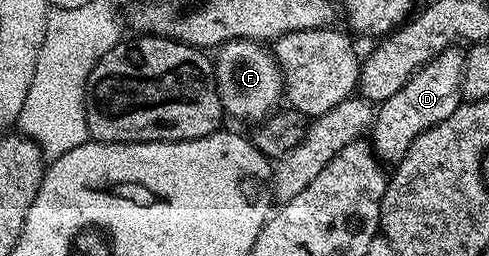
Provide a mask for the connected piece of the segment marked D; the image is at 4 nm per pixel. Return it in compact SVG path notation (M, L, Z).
M450 46L438 56L432 56L401 90L379 104L371 125L371 143L382 161L396 162L403 159L411 142L415 142L419 134L443 122L443 118L455 114L455 110L463 102L465 52L457 48L460 47Z

